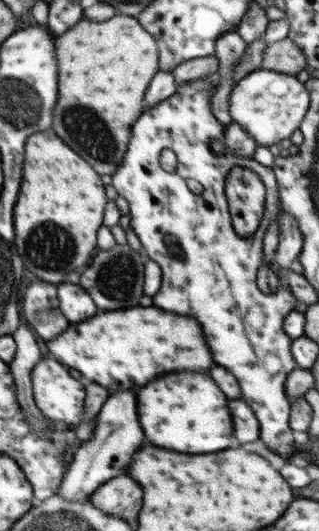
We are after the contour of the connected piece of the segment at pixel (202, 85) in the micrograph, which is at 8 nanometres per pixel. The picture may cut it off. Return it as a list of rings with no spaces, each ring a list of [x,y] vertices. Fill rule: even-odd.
[[[212,73],[204,78],[190,80],[177,87],[172,96],[152,106],[152,109],[144,109],[144,113],[132,125],[128,149],[120,168],[111,175],[112,186],[129,203],[132,231],[138,236],[148,257],[160,265],[162,281],[158,293],[152,296],[152,306],[176,315],[194,317],[202,325],[214,363],[230,369],[236,375],[242,387],[242,399],[254,409],[256,419],[260,421],[260,439],[272,453],[288,459],[294,451],[294,441],[297,441],[298,435],[289,425],[291,403],[286,395],[285,383],[288,374],[297,368],[297,364],[291,353],[290,336],[283,331],[283,326],[284,319],[295,310],[298,301],[291,294],[285,276],[280,271],[276,271],[281,280],[273,295],[262,293],[256,284],[256,272],[264,263],[264,234],[280,211],[279,191],[272,168],[262,165],[253,157],[223,153],[225,129],[210,107],[212,81],[216,77],[217,73]],[[164,149],[174,151],[178,159],[178,166],[173,174],[160,170],[160,153]],[[234,166],[256,172],[264,182],[266,191],[262,221],[256,232],[245,236],[238,235],[233,228],[225,194],[226,177]]]

